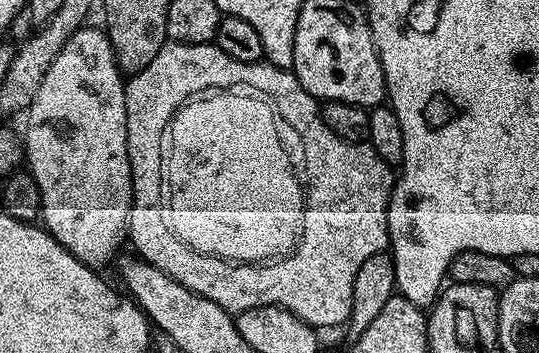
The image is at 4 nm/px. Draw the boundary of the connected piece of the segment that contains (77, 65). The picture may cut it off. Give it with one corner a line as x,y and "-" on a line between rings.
90,26
78,28
78,30
70,36
65,42
65,46
57,54
57,58
53,58
53,66
49,66
49,70
45,70
45,78
41,78
41,90
37,90
37,94
33,98
30,108
26,109
25,117
31,125
27,128
27,140
25,136
25,164
29,169
29,175
35,179
41,194
41,224
51,233
53,239
61,245
65,250
69,250
69,254
73,254
82,264
87,264
90,268
103,270
107,263
114,261
120,255
119,247
125,244
129,236
129,217
131,214
131,163
129,162
129,154
127,153
127,107
125,106
125,87
124,73
119,71
115,55
113,54
113,46
109,42
106,31

